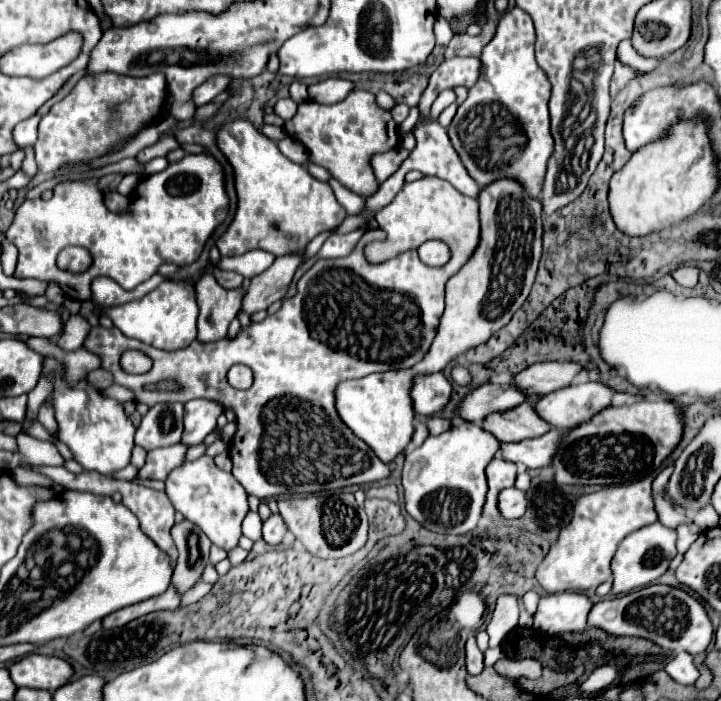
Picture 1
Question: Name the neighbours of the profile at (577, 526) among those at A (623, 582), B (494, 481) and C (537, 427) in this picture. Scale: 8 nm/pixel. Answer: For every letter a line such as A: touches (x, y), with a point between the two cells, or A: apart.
A: touches (621, 541)
B: apart
C: apart

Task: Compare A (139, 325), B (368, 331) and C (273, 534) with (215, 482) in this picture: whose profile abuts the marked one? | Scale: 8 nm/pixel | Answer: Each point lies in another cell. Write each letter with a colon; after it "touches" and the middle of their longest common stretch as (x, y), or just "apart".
A: apart
B: touches (239, 483)
C: apart

